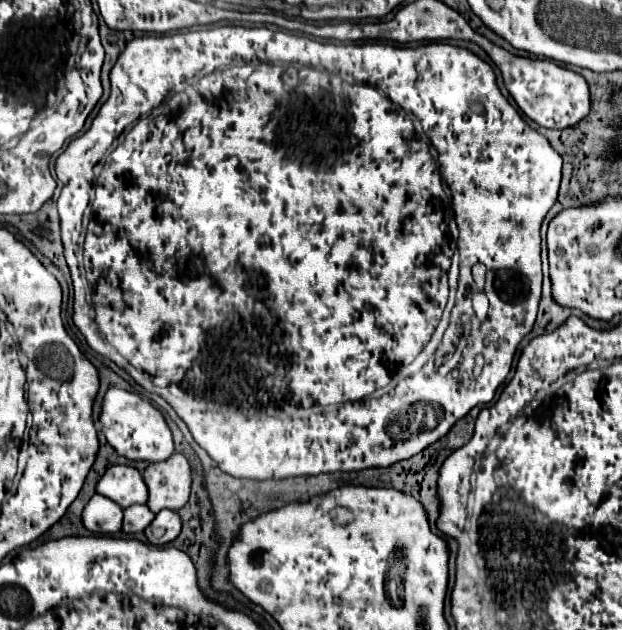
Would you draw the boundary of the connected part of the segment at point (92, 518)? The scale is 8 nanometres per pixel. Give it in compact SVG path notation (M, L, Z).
M94 494L82 514L84 526L94 534L114 534L122 528L122 508L106 496Z

